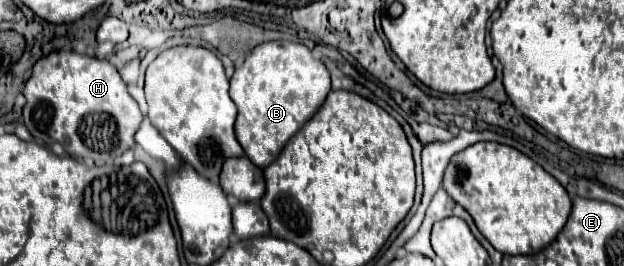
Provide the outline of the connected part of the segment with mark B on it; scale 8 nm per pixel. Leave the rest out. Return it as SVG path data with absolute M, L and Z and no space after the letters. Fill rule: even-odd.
M263 42L257 46L243 66L239 66L231 78L231 100L239 108L239 116L235 122L235 134L239 144L243 146L247 158L259 168L269 166L287 144L287 140L321 108L327 94L331 90L331 80L325 64L315 60L311 50L299 42Z

